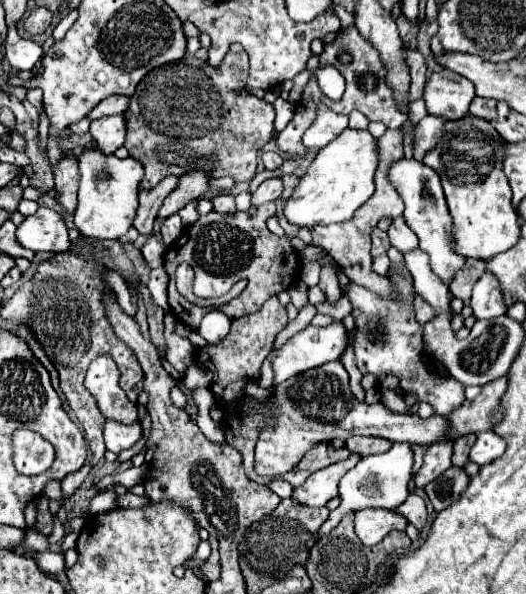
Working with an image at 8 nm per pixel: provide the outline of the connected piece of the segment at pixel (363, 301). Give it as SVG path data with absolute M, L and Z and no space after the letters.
M392 268L386 276L394 284L398 298L382 298L354 282L342 288L342 296L346 296L352 304L352 316L356 322L354 350L358 370L362 374L376 376L380 392L392 390L402 398L414 394L418 402L428 402L436 414L446 416L464 402L464 386L452 378L432 378L432 370L428 370L428 362L432 362L432 358L424 350L422 326L414 318L412 278L398 274Z

